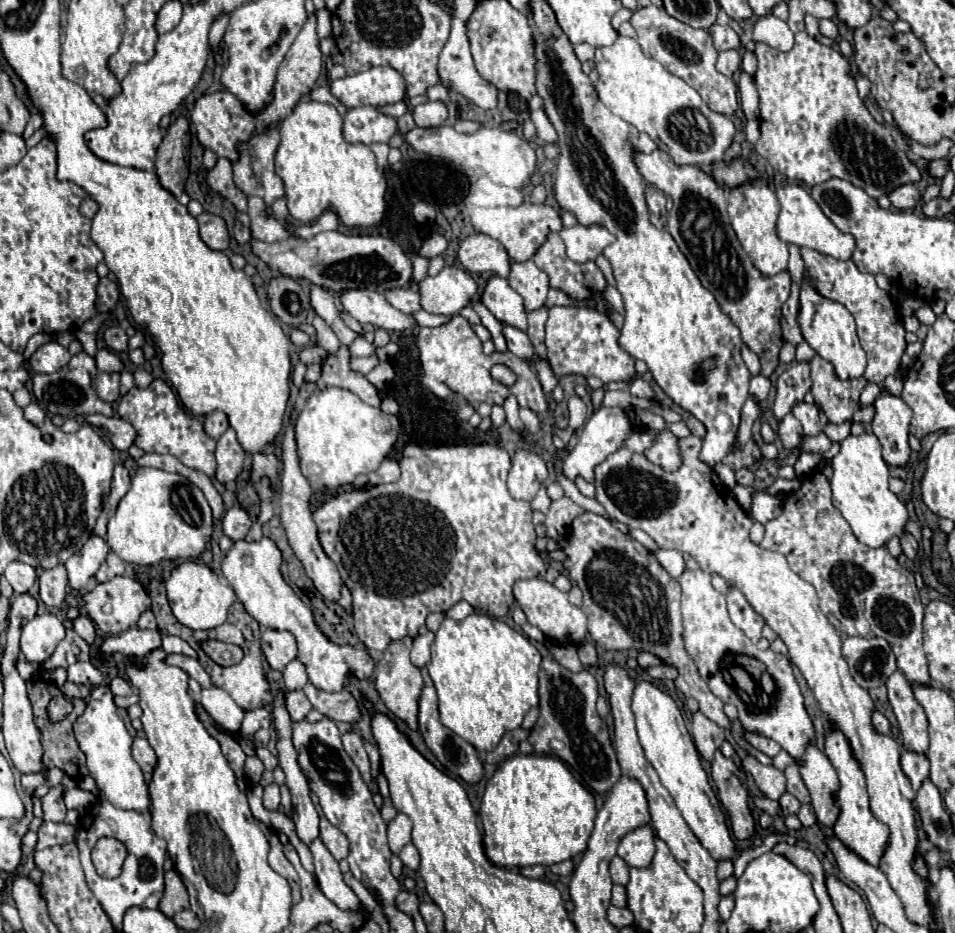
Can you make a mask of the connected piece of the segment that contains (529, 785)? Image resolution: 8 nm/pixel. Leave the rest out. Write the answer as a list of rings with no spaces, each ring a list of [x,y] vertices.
[[[512,755],[504,759],[494,777],[486,785],[486,793],[480,807],[480,819],[484,827],[484,851],[486,857],[500,867],[528,867],[528,865],[554,865],[572,859],[586,851],[586,843],[594,829],[596,803],[594,795],[574,779],[568,767],[554,755]]]

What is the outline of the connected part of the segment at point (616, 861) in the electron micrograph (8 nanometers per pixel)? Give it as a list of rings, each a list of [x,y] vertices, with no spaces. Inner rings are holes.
[[[618,855],[610,861],[610,877],[614,883],[620,883],[620,885],[628,883],[628,865]]]

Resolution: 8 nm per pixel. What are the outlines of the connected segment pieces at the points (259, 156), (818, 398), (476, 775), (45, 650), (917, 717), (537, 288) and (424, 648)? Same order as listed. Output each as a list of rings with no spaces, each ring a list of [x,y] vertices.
[[[270,127],[268,133],[258,133],[248,143],[242,143],[240,159],[234,163],[234,183],[246,195],[258,195],[268,205],[284,197],[284,183],[274,173],[274,153],[278,143],[278,127]]]
[[[814,357],[810,361],[810,377],[812,377],[812,395],[816,405],[824,411],[830,423],[844,423],[852,417],[860,393],[866,385],[866,379],[848,379],[840,381],[834,375],[834,367],[822,357]]]
[[[424,687],[422,689],[422,697],[420,697],[420,713],[418,713],[418,721],[420,721],[420,733],[428,745],[428,749],[436,755],[436,759],[442,763],[442,767],[446,771],[450,771],[452,775],[456,777],[462,777],[466,783],[474,785],[482,779],[484,775],[484,767],[482,767],[482,761],[478,759],[478,753],[476,749],[462,737],[458,737],[456,733],[452,733],[448,727],[444,727],[440,723],[440,717],[438,717],[438,697],[436,697],[436,689],[434,687]]]
[[[36,615],[22,629],[20,651],[30,663],[44,663],[54,653],[58,641],[62,641],[64,635],[66,629],[56,615]]]
[[[894,671],[888,681],[888,701],[898,719],[904,747],[916,753],[928,751],[928,719],[922,705],[914,699],[912,683],[904,677],[902,671]]]
[[[534,261],[512,263],[512,271],[508,283],[514,291],[518,291],[524,299],[526,311],[534,311],[544,307],[548,293],[548,275],[536,267]]]
[[[428,631],[413,640],[413,646],[410,653],[412,663],[418,668],[423,668],[431,659],[430,645],[435,639],[433,632]]]

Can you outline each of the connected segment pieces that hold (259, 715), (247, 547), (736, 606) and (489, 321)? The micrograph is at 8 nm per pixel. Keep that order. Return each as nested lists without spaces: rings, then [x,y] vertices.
[[[264,707],[252,709],[252,711],[246,711],[240,733],[246,735],[246,737],[250,737],[250,735],[254,735],[258,729],[262,729],[262,727],[268,729],[270,723],[272,723],[272,719],[270,719],[270,711],[268,711],[268,709],[264,709]]]
[[[262,537],[256,543],[248,543],[244,539],[234,541],[232,549],[226,553],[222,561],[222,573],[236,591],[236,597],[244,603],[246,611],[262,625],[270,629],[286,629],[296,635],[298,641],[298,657],[304,661],[308,669],[310,681],[322,689],[336,693],[342,687],[346,687],[348,677],[354,675],[356,679],[370,679],[374,675],[374,659],[364,647],[352,647],[352,645],[336,645],[332,643],[316,625],[312,609],[294,593],[294,589],[284,581],[282,571],[282,553],[278,545]]]
[[[730,583],[730,591],[726,595],[726,601],[728,601],[728,613],[730,613],[732,623],[738,629],[742,629],[750,641],[758,643],[758,639],[762,637],[762,627],[766,625],[764,617],[758,615],[750,607],[750,603],[744,597],[744,593],[740,589],[736,589],[732,583]]]
[[[472,299],[470,305],[472,305],[472,309],[480,315],[482,325],[492,333],[492,341],[494,341],[494,345],[496,345],[496,351],[504,353],[504,351],[506,351],[506,341],[504,341],[504,335],[502,335],[502,325],[500,325],[500,321],[482,305],[482,301]]]

